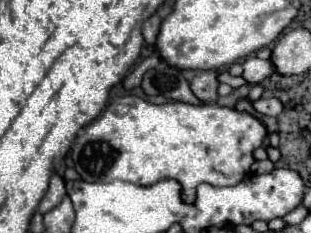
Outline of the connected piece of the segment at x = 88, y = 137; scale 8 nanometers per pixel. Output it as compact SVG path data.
M127 94L112 101L94 122L78 132L70 156L76 172L86 182L124 180L140 186L152 186L154 182L172 178L182 186L182 200L192 204L196 200L196 186L202 182L212 186L234 186L242 182L250 172L250 164L254 162L252 152L262 146L266 136L268 132L260 120L234 108L218 104L192 106L184 102L166 102L158 106Z

